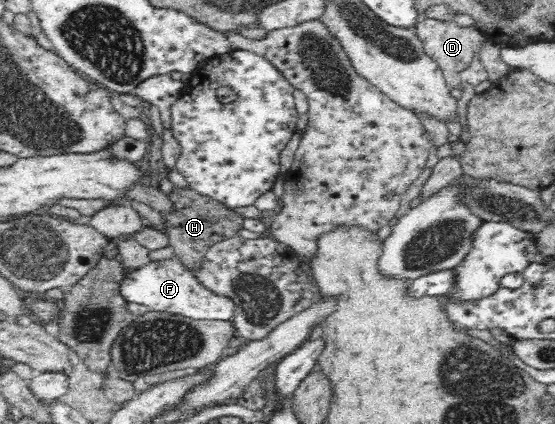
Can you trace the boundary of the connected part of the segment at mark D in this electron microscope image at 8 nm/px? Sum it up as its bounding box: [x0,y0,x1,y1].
[415,18,485,76]

